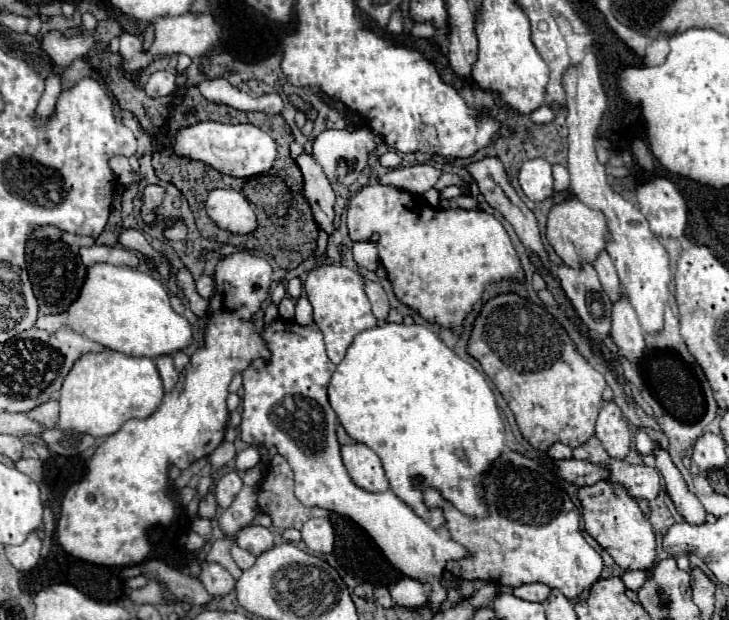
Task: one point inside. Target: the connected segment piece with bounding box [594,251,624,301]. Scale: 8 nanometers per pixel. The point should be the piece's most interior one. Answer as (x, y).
(604, 267)

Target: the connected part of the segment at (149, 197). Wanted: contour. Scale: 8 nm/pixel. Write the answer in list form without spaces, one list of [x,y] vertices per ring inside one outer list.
[[[146,185],[144,193],[142,193],[142,207],[140,207],[140,217],[146,225],[156,223],[156,213],[154,209],[164,201],[166,189],[162,185]]]

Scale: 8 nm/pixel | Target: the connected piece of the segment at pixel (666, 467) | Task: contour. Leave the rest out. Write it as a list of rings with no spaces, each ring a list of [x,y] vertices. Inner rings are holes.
[[[656,447],[654,457],[656,457],[656,469],[662,473],[662,477],[666,481],[666,493],[674,501],[674,507],[680,513],[680,517],[690,525],[704,525],[706,511],[704,511],[700,499],[688,489],[686,481],[682,479],[680,471],[676,469],[676,465],[670,461],[668,451],[662,447]]]

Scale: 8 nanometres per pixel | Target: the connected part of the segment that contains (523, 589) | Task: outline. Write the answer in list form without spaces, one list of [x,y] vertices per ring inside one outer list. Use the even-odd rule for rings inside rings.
[[[530,583],[530,585],[520,585],[516,589],[512,589],[512,593],[524,601],[546,601],[546,597],[550,595],[550,587],[542,585],[542,583]]]

